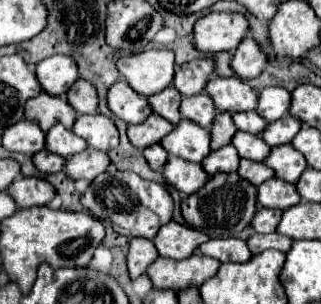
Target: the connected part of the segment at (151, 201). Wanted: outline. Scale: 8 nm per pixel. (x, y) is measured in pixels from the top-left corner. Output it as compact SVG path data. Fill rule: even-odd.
M104 171L90 181L88 189L80 195L84 209L100 221L112 223L114 231L124 237L144 237L154 239L158 229L172 219L172 197L164 185L146 181L132 171Z

